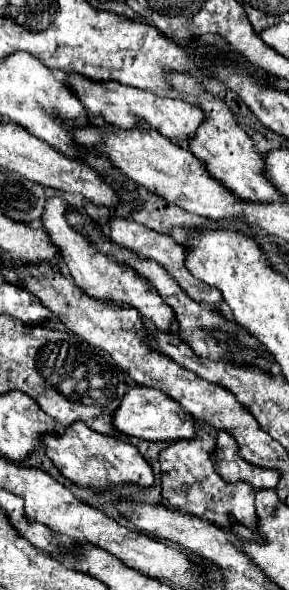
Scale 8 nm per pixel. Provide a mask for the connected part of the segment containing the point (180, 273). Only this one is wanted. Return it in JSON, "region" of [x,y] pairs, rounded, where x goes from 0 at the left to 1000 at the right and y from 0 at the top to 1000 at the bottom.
{"region":[[[391,368],[391,371],[377,375],[377,385],[384,385],[384,408],[391,408],[398,415],[433,419],[433,422],[474,429],[481,436],[536,439],[536,446],[550,446],[550,449],[612,476],[612,483],[619,483],[661,507],[675,507],[675,510],[716,510],[730,520],[751,520],[751,517],[765,514],[765,497],[751,497],[751,490],[737,490],[737,486],[709,483],[702,476],[675,473],[675,469],[640,456],[640,449],[633,449],[633,442],[640,442],[640,422],[633,422],[633,415],[606,412],[585,398],[543,395],[543,392],[529,392],[529,388],[474,378],[474,375],[426,371],[426,368]]]}

